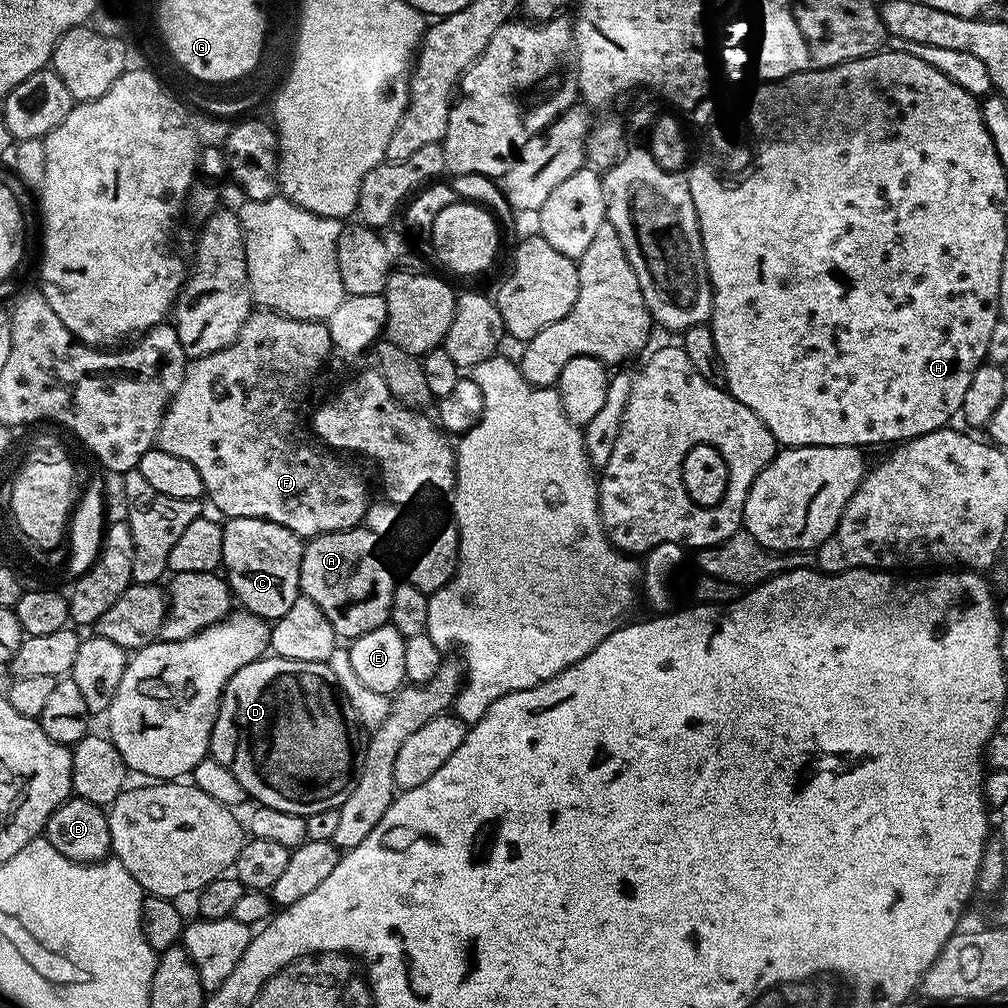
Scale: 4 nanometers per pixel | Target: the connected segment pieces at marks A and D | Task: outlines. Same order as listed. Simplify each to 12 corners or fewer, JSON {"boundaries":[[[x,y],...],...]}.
{"boundaries":[[[365,526],[304,545],[300,590],[351,642],[388,615],[397,581]],[[327,662],[224,688],[210,756],[307,818],[358,782],[365,729]]]}

